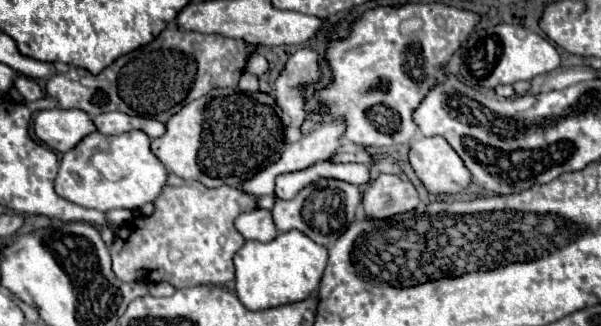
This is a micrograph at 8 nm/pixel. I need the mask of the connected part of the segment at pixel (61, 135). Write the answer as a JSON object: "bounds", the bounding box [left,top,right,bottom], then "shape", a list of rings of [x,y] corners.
{"bounds":[34,110,96,152],"shape":[[[42,110],[34,120],[36,136],[58,152],[68,152],[94,130],[96,126],[92,124],[90,116],[80,110]]]}

